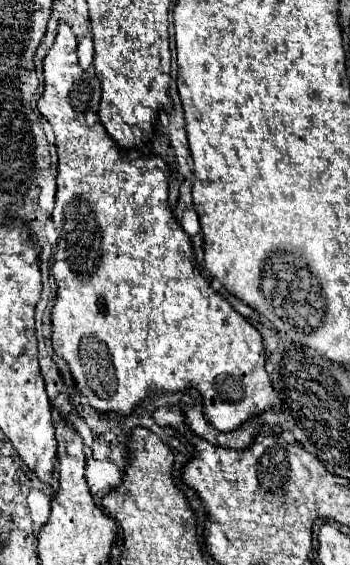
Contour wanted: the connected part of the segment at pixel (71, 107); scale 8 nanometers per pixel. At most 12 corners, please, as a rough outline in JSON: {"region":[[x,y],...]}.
{"region":[[66,21],[52,347],[128,417],[196,387],[234,431],[282,401],[212,289],[168,165],[122,153]]}

